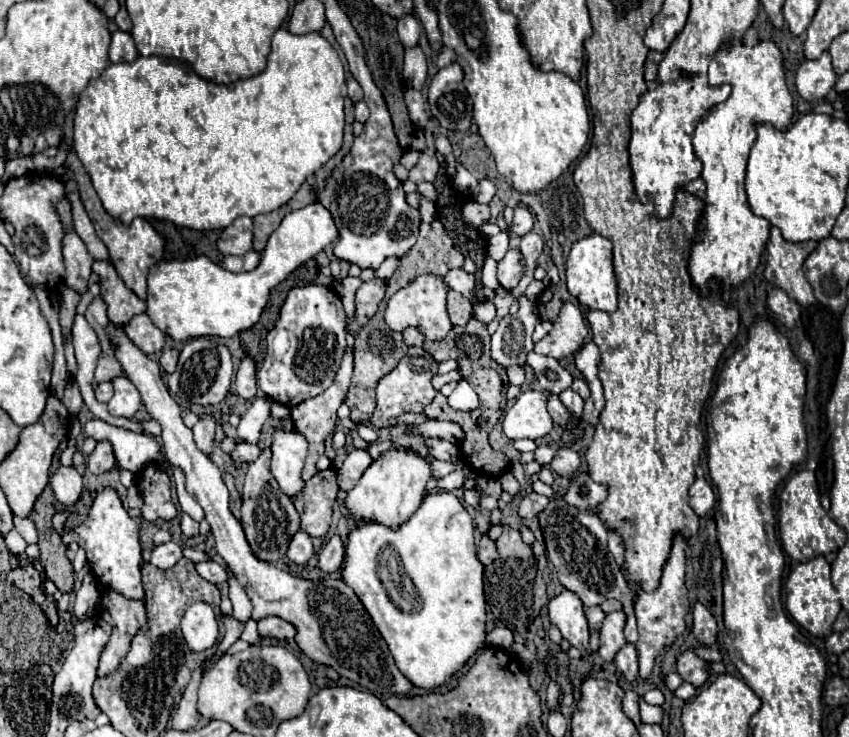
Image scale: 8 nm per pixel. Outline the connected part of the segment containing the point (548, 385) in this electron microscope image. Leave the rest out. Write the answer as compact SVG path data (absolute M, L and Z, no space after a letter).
M534 351L530 353L530 357L526 359L528 365L534 369L536 379L540 381L540 387L548 393L562 393L564 389L570 389L572 385L572 375L558 365L556 359L552 357L538 357Z

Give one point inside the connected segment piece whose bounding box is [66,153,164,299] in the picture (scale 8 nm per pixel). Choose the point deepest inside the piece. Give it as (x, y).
(134, 249)

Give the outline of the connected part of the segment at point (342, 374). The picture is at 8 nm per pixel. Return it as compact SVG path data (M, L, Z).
M346 349L346 355L342 359L338 377L334 379L334 385L330 385L330 389L326 389L326 393L318 395L318 397L314 397L310 401L302 401L302 405L296 405L292 409L292 420L294 421L295 429L298 429L306 437L306 441L308 441L308 457L306 457L306 465L304 465L304 479L306 481L318 473L316 463L324 455L324 439L326 439L326 435L336 425L336 411L342 405L342 401L346 399L346 393L348 393L348 387L350 387L350 381L352 381L352 367L354 367L352 353Z

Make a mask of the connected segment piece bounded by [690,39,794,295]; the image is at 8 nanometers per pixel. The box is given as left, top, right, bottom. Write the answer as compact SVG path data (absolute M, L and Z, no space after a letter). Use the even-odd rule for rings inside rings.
M728 39L716 51L708 67L708 85L730 85L732 93L724 103L714 105L698 123L692 145L702 163L702 179L706 183L706 213L702 227L690 251L690 275L700 293L708 293L706 281L730 281L740 285L758 267L762 249L770 235L770 221L752 213L744 189L746 161L756 139L758 123L774 123L778 131L786 131L792 123L794 101L786 87L784 55L774 39L744 45L744 39Z

